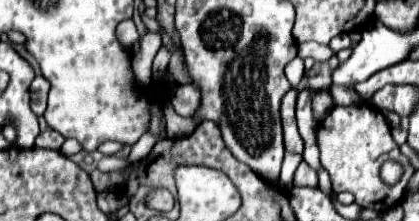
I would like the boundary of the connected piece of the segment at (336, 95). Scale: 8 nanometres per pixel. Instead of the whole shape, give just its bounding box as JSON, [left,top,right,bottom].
[330,85,359,106]

